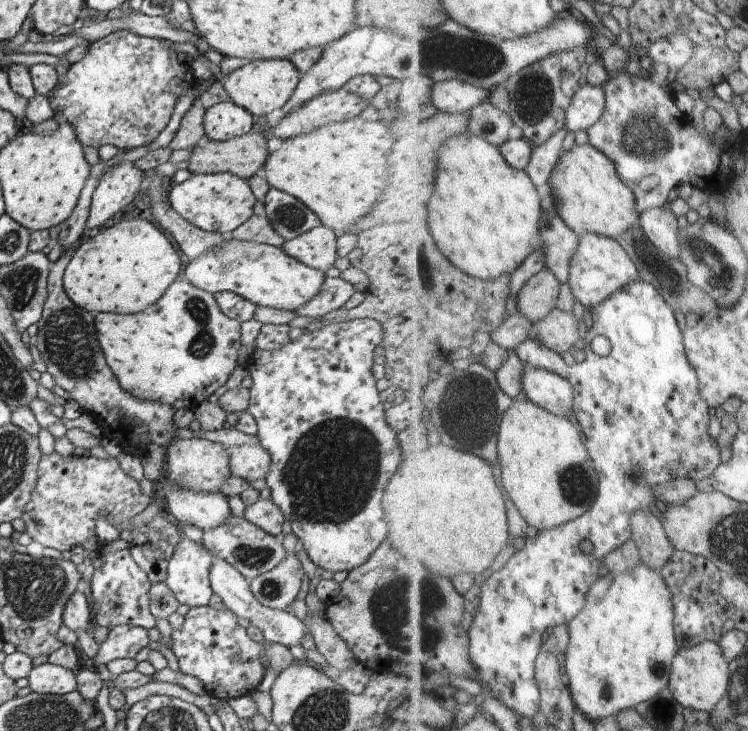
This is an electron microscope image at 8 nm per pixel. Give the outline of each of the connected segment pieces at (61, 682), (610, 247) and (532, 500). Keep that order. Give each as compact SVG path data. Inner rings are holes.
M46 663L34 667L27 678L34 693L64 696L77 690L75 676L76 672Z
M585 233L581 236L581 244L573 259L569 284L577 300L585 307L598 307L615 293L642 278L642 272L635 259L618 239L595 233Z
M531 399L518 400L502 426L500 457L503 482L531 526L552 529L588 514L598 496L600 482L596 462L582 428L566 415L558 415Z

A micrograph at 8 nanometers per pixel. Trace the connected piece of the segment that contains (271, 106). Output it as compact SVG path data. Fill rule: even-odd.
M286 58L258 59L244 64L228 76L223 76L222 82L229 100L241 106L251 115L265 116L268 113L282 108L288 98L292 96L300 78L300 72L292 61Z

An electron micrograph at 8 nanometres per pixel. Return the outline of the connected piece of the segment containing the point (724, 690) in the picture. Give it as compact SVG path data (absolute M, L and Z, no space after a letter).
M707 641L693 647L682 647L674 661L670 688L686 707L713 713L731 690L731 662L718 642Z

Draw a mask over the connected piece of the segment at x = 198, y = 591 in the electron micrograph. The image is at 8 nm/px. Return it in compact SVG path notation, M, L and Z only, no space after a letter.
M184 536L167 566L166 584L179 605L206 607L213 591L209 582L210 552Z

